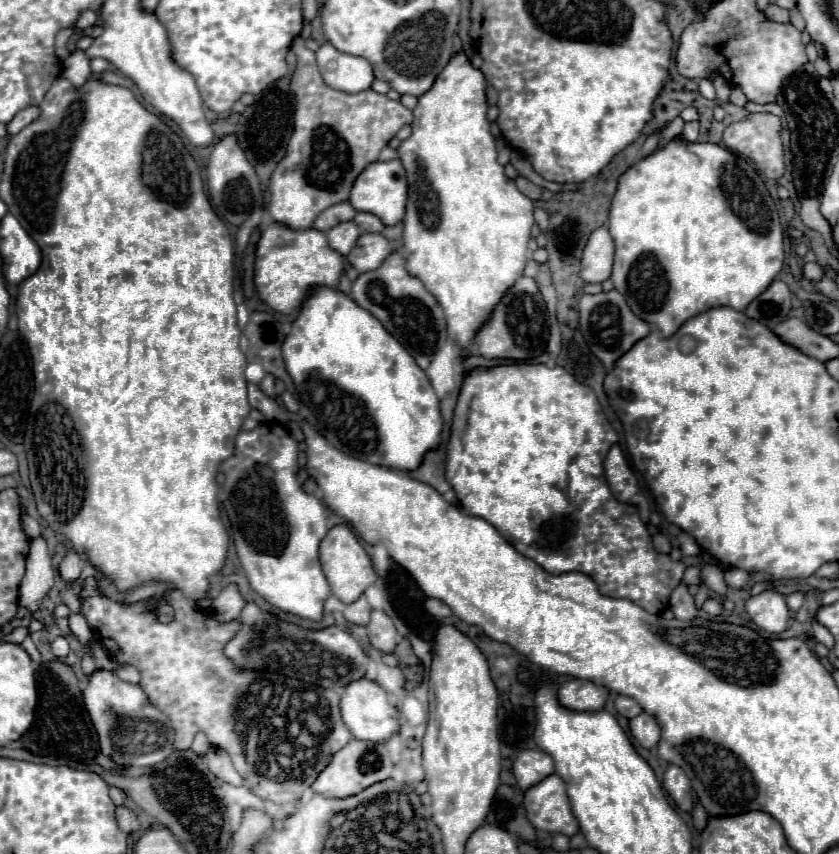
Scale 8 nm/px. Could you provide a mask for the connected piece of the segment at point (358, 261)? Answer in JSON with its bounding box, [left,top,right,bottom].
[346,232,392,272]

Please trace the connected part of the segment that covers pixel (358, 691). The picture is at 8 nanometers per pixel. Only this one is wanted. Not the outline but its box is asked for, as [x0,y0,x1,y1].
[340,678,400,742]

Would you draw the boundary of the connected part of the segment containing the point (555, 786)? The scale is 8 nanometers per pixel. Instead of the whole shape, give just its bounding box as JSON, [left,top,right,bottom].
[524,774,578,836]

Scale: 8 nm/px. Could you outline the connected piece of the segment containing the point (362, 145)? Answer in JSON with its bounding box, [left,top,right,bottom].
[270,36,412,230]

